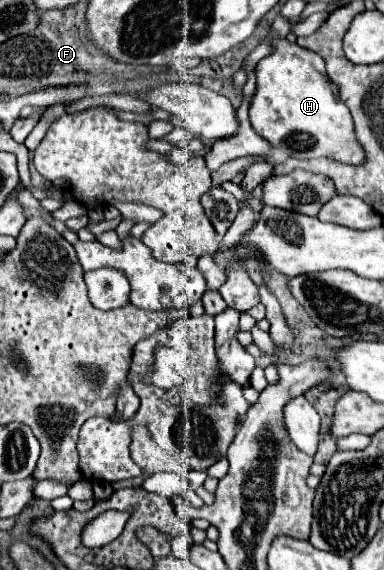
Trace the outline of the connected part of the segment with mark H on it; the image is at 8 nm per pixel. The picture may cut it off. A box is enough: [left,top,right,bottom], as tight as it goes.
[250,35,364,163]

